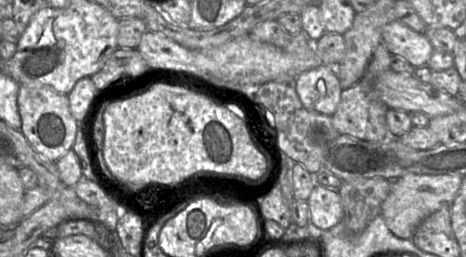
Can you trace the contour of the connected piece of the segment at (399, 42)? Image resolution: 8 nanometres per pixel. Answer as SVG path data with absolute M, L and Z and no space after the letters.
M400 21L387 24L382 31L382 43L392 55L400 56L413 66L427 66L434 51L422 32L416 32Z

